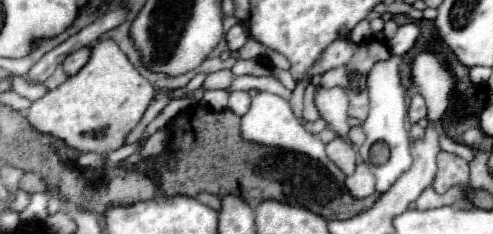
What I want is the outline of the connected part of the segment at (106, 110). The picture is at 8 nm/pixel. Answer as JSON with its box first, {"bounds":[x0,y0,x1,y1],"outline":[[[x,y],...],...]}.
{"bounds":[29,40,155,152],"outline":[[[99,40],[91,46],[89,62],[65,84],[37,100],[29,110],[29,122],[45,134],[63,138],[79,152],[105,152],[123,146],[125,136],[145,114],[155,88],[135,70],[117,42]]]}

